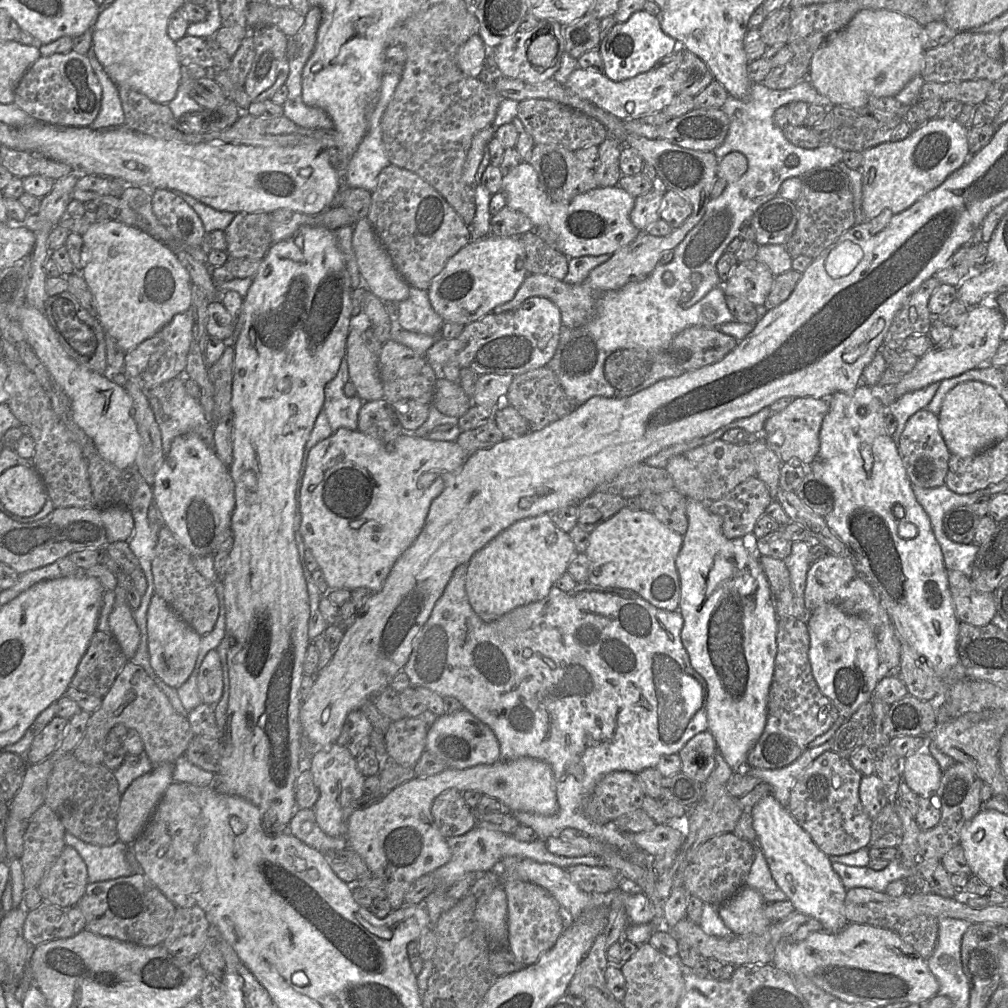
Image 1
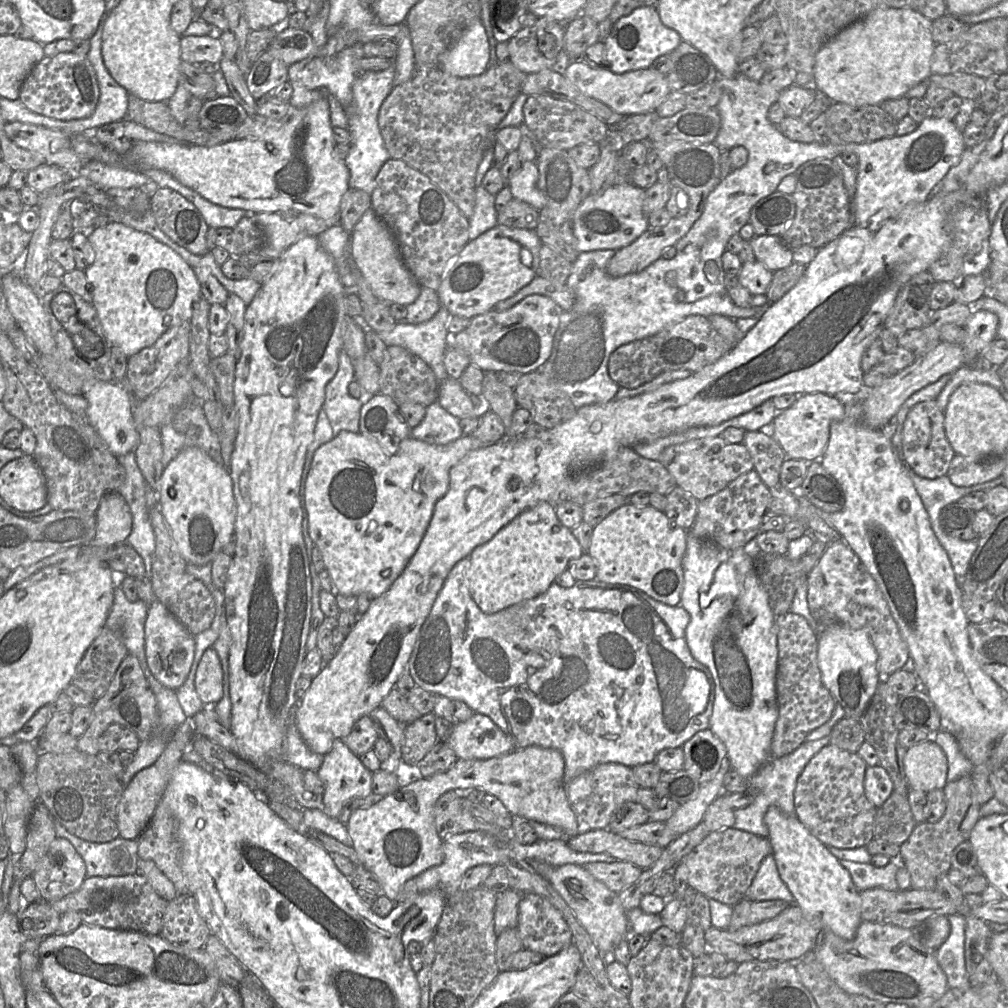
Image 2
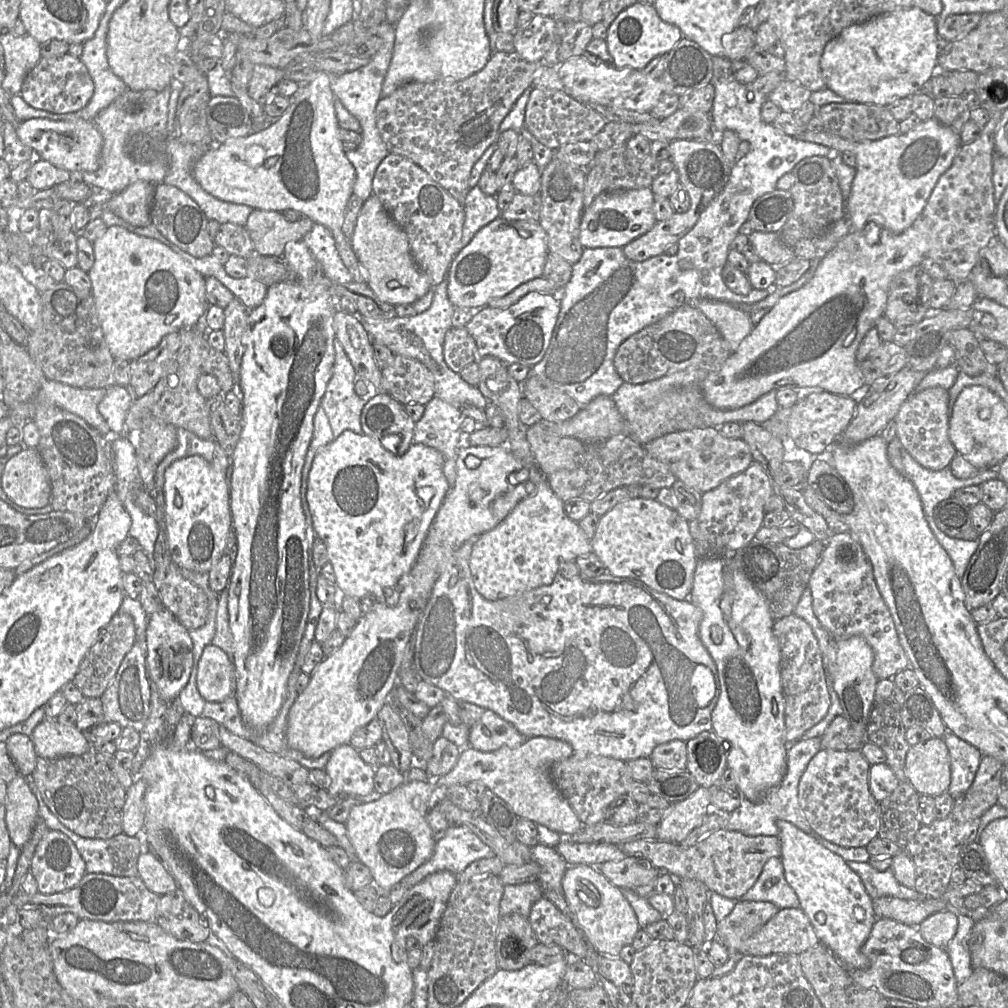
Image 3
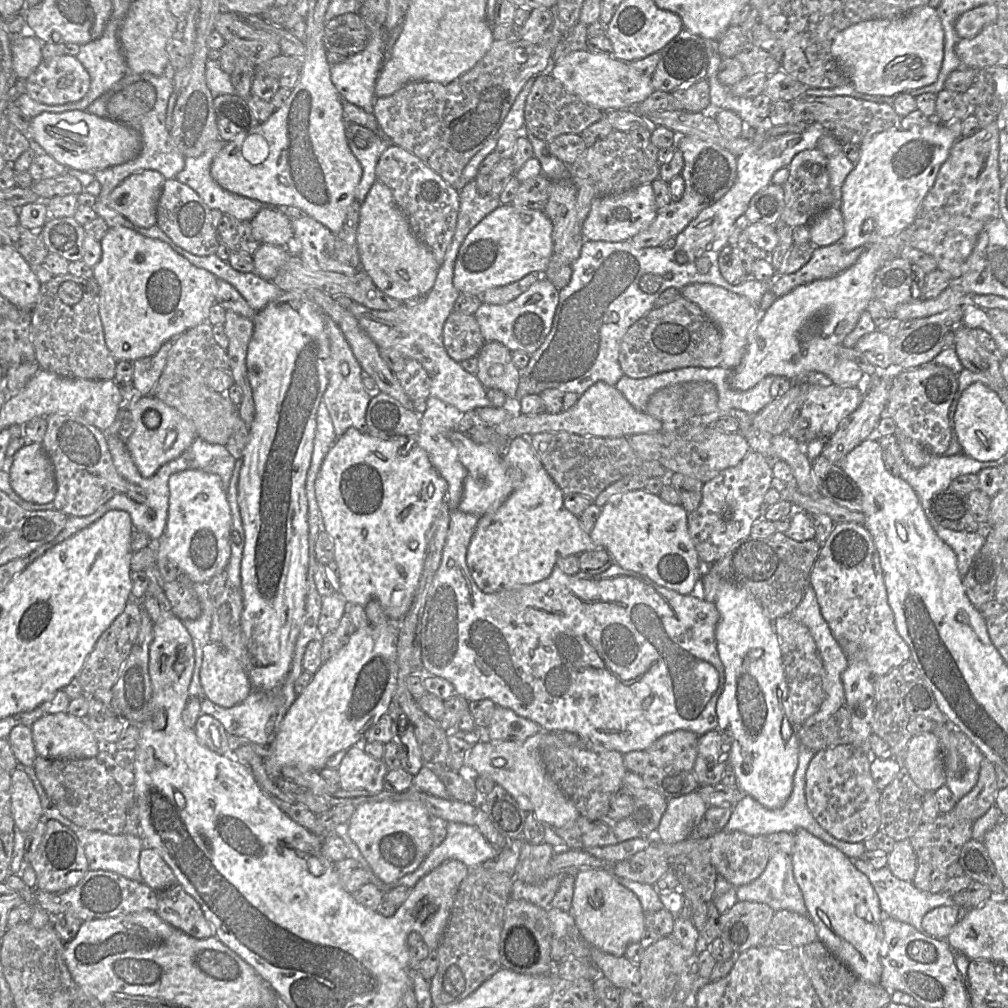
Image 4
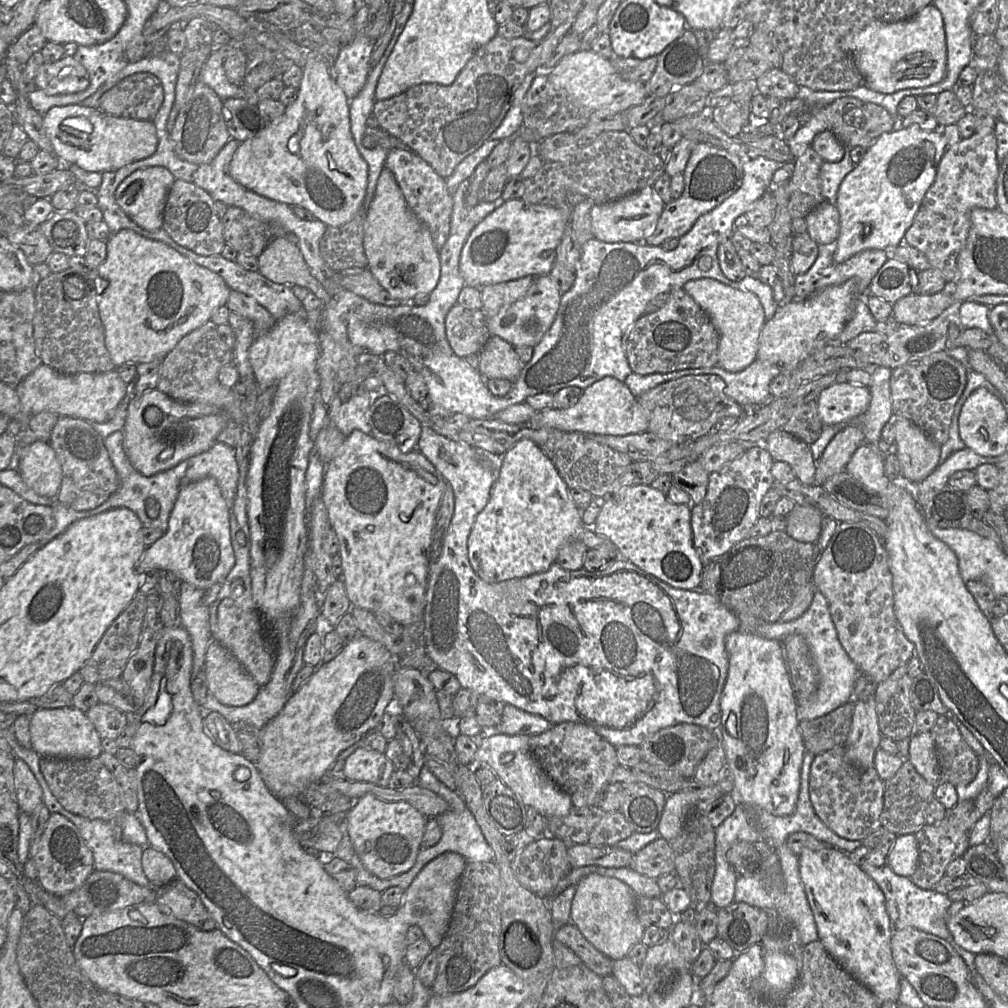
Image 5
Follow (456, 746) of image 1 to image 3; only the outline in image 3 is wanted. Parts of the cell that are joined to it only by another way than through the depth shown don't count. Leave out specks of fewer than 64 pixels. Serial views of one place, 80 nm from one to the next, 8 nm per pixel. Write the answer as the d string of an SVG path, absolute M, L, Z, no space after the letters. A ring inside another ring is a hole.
M485 710L469 732L469 747L482 752L496 751L504 746L518 748L526 740L511 723L492 710Z

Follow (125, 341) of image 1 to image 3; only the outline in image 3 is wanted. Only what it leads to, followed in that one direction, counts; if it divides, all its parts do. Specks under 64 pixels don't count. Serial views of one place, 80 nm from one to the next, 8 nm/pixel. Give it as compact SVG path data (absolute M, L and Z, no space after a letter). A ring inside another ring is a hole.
M113 225L93 242L93 249L95 261L88 271L92 295L105 341L114 358L137 359L158 346L167 334L192 328L205 315L209 307L206 277L164 243Z

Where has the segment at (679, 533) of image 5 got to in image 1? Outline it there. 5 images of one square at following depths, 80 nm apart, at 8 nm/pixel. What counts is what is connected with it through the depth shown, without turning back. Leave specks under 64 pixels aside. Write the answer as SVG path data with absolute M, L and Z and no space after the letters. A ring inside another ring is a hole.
M625 507L590 533L585 551L589 559L587 582L629 590L657 608L676 611L680 602L680 578L675 560L682 544L683 536L661 523L652 512Z

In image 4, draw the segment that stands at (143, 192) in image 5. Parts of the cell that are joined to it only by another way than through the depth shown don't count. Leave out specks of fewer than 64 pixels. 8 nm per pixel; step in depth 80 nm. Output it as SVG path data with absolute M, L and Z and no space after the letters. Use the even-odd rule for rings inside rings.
M155 170L132 174L110 193L108 206L138 227L155 226L157 204L165 181Z

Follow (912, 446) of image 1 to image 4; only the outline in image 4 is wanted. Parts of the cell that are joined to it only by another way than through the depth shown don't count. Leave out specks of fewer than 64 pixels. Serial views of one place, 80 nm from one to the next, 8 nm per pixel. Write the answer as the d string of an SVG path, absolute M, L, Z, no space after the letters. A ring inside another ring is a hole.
M934 361L917 368L897 371L892 380L885 415L890 416L905 436L924 448L930 455L941 456L947 451L952 437L949 408L957 389L958 375L947 367L935 364Z

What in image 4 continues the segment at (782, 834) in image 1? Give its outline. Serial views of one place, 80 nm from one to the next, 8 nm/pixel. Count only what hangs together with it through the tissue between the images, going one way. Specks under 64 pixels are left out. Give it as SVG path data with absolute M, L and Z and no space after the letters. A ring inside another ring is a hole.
M798 829L794 838L793 874L809 917L817 928L818 939L853 973L866 982L879 985L883 971L880 960L883 911L868 877L843 852L807 830Z

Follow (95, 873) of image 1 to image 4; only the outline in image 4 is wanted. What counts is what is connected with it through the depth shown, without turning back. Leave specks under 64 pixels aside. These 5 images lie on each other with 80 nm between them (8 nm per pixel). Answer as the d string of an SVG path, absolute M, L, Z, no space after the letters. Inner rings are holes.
M22 767L26 774L31 779L41 802L41 807L43 810L43 818L47 820L57 820L67 828L69 828L78 838L81 843L85 856L88 861L89 870L106 870L117 874L120 874L128 879L134 881L143 882L142 876L140 874L139 868L139 858L142 850L142 840L140 837L139 821L130 820L127 811L127 821L125 825L124 833L120 835L111 835L102 831L88 830L80 827L61 815L59 810L53 804L53 802L48 798L45 790L43 789L40 781L38 780L34 767Z

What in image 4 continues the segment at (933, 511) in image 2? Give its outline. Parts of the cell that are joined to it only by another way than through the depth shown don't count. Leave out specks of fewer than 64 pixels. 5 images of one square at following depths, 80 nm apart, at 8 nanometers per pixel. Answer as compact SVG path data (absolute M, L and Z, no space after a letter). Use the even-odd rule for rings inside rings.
M894 435L890 436L877 436L878 443L882 449L882 454L885 450L889 450L889 452L893 455L896 460L896 463L899 468L899 477L906 481L916 492L919 501L921 503L922 508L927 516L927 518L935 519L932 513L932 498L933 496L947 488L950 487L952 480L956 477L965 475L965 474L978 474L984 468L989 467L1000 467L1003 463L1002 459L997 461L987 461L982 462L973 459L972 457L964 454L963 452L959 454L955 454L952 456L934 456L931 455L928 462L921 468L914 468L906 461L899 445L897 439Z

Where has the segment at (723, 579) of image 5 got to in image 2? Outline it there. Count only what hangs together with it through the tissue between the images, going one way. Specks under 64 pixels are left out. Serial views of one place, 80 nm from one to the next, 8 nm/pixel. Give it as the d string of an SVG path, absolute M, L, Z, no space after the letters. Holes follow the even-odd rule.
M816 540L798 559L759 551L752 557L753 570L768 595L775 616L790 611L797 581L807 575L824 554L828 544Z

